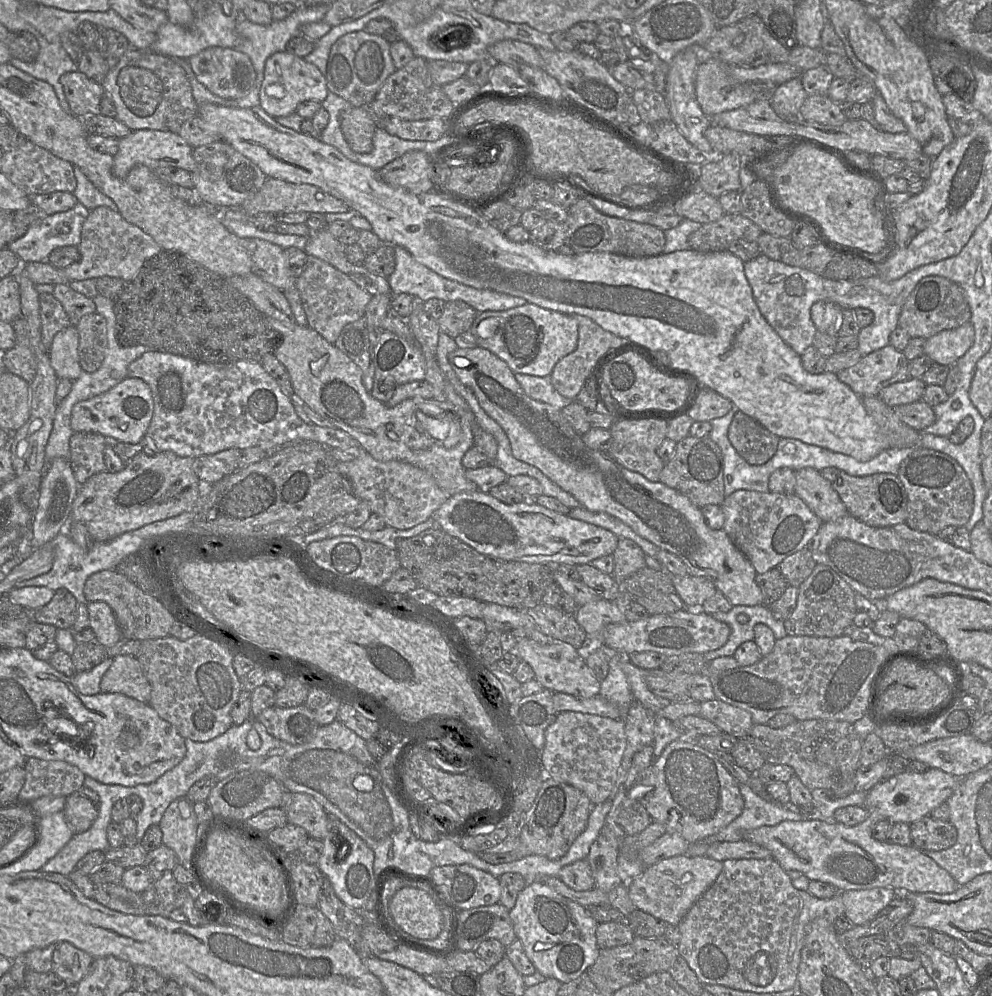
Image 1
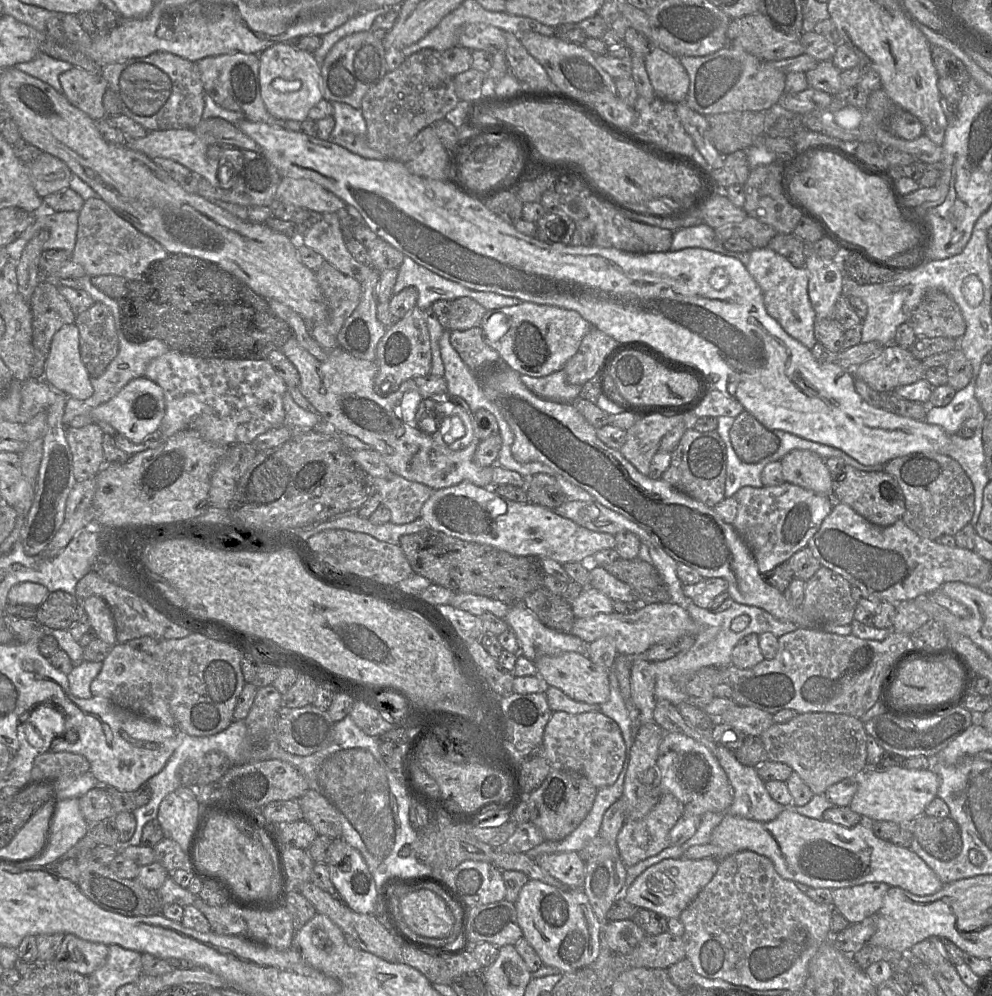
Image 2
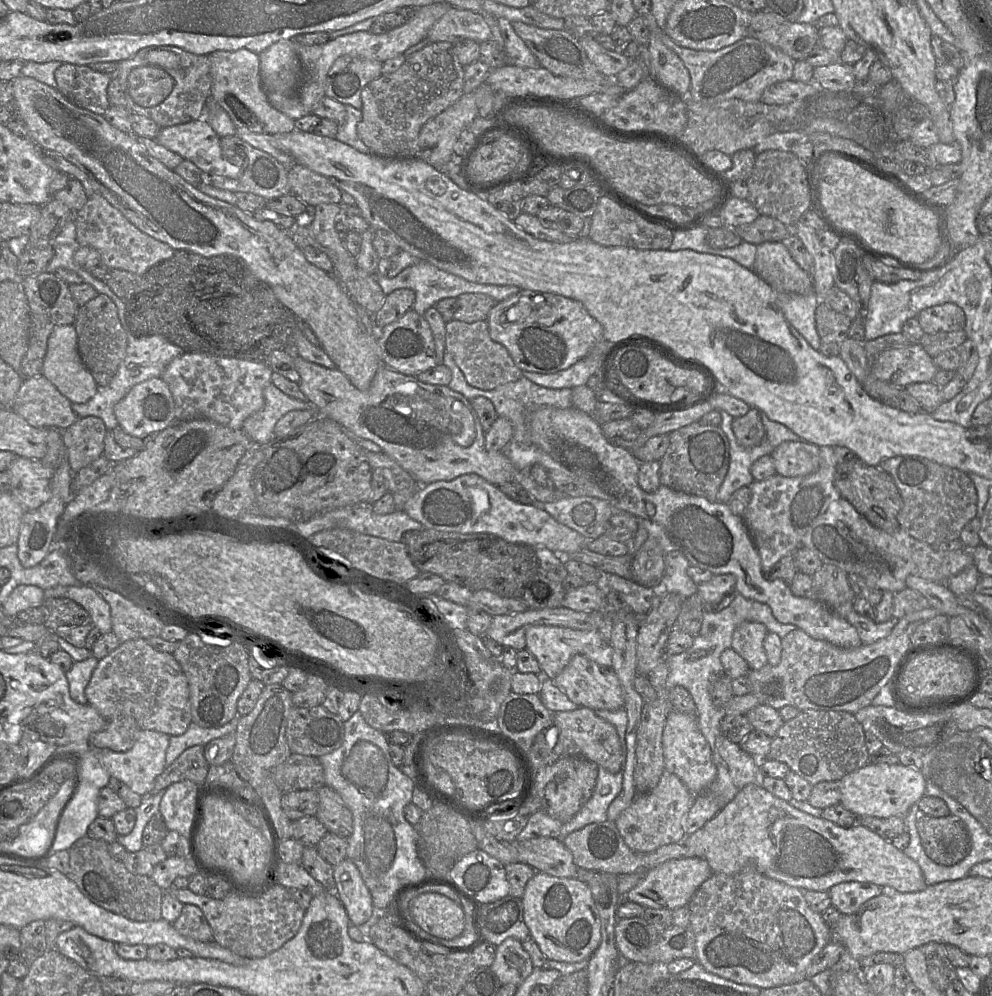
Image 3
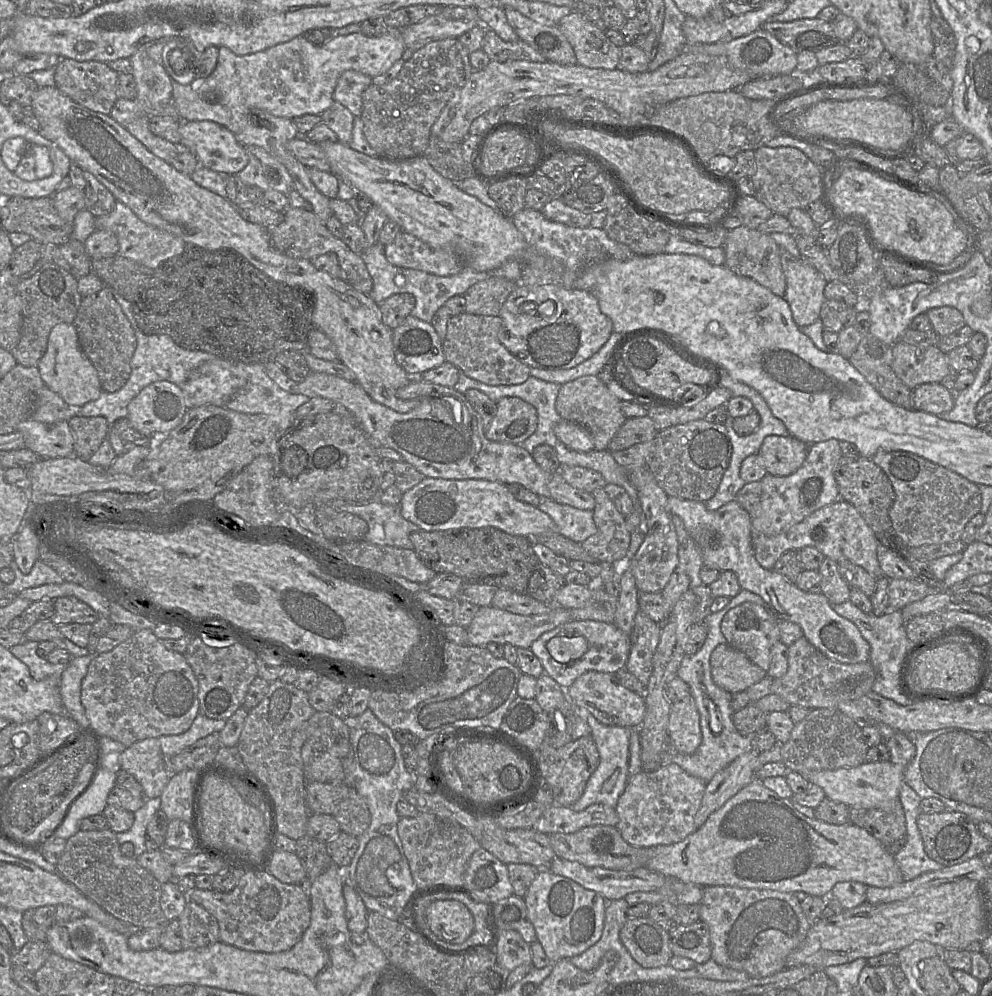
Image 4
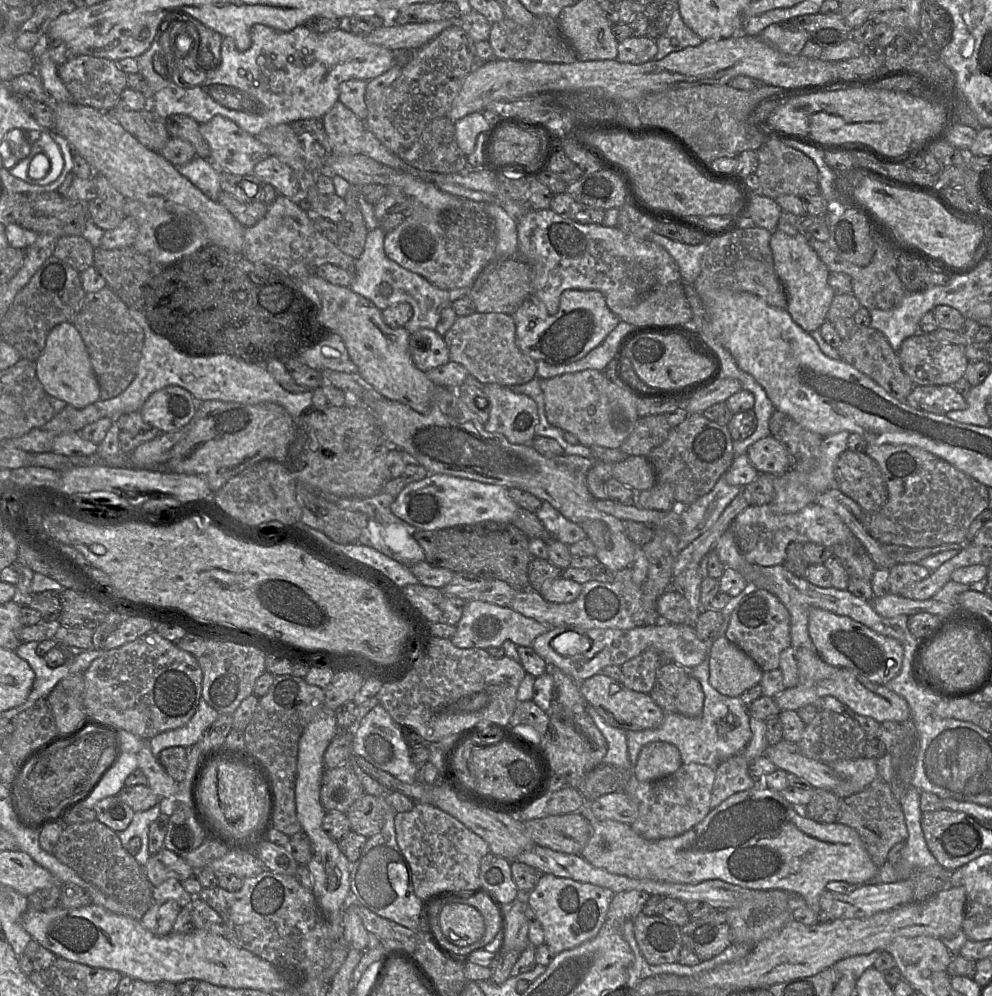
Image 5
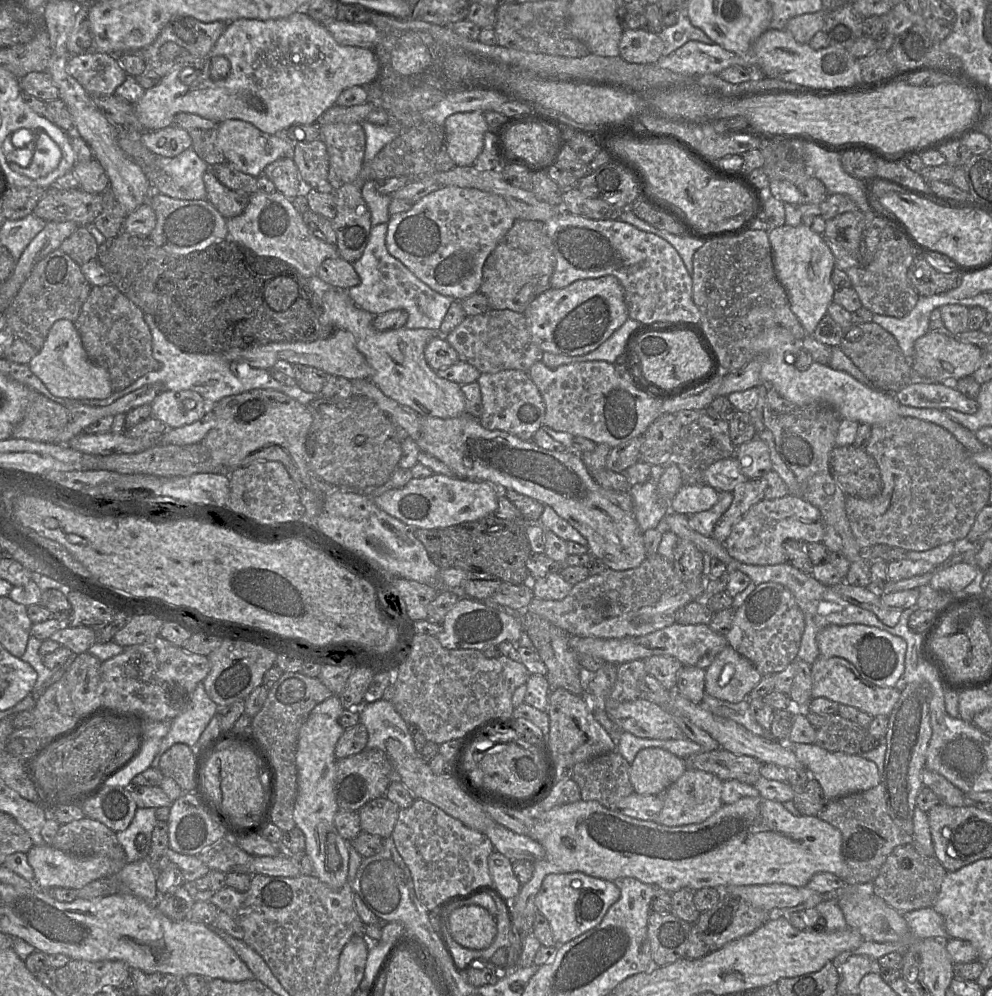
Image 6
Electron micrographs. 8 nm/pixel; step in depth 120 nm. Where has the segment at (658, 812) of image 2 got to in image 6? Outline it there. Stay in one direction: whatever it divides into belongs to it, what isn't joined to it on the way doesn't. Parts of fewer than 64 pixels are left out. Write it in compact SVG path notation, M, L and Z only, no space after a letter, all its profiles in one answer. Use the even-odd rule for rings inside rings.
M687 768L676 782L660 794L663 799L663 807L656 823L677 827L705 821L723 806L722 787L723 781L717 776L705 771Z

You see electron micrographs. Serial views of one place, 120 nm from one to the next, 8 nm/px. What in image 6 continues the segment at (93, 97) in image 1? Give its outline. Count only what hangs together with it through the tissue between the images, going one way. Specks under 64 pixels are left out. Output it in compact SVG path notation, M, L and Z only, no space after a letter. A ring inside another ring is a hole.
M105 53L71 55L66 71L90 96L110 96L127 76L116 56Z

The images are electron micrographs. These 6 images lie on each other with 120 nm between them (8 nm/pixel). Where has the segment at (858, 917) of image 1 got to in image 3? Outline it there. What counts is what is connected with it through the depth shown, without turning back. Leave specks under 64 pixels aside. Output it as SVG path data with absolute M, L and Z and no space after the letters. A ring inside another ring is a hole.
M843 882L829 890L832 905L843 915L856 913L871 898L881 895L883 887L864 882Z

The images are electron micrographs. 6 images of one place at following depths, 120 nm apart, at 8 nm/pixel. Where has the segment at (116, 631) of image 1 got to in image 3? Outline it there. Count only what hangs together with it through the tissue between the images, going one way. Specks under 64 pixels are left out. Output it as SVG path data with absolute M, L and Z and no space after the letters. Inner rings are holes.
M77 584L72 586L57 585L44 590L45 599L50 598L69 598L82 606L90 615L92 625L97 627L101 634L112 631L110 607L108 603L92 587Z

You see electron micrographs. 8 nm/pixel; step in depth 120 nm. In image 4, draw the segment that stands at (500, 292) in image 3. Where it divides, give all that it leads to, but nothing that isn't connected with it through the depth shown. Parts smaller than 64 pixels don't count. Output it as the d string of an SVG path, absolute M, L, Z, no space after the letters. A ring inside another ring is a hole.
M380 242L367 247L360 255L373 281L373 287L368 296L377 304L380 304L394 294L408 293L415 298L415 306L410 314L428 323L431 322L436 311L444 306L448 299L456 295L463 295L476 283L491 277L501 277L514 283L520 283L522 276L522 264L517 260L509 260L499 268L483 272L464 265L458 274L446 277L416 269L401 268L387 261L384 246Z

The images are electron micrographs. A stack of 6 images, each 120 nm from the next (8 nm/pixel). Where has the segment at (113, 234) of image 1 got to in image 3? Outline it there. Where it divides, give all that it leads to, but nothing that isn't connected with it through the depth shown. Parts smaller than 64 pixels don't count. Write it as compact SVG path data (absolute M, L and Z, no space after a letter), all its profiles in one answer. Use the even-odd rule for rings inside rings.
M100 194L87 198L85 205L74 214L76 242L79 246L96 249L101 256L100 265L143 275L157 263L174 255L175 250L143 233Z

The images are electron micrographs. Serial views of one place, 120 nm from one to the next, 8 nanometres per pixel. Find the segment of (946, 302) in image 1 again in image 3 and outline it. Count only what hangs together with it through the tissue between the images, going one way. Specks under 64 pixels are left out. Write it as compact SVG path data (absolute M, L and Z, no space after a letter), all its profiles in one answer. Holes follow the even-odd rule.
M944 303L922 310L917 319L924 333L954 332L964 330L966 316L954 303Z

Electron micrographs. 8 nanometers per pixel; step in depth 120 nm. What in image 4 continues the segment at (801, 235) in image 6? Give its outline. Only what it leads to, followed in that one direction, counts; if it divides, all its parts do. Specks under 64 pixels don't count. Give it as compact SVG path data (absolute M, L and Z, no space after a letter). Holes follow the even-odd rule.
M780 249L780 259L786 278L784 299L790 306L793 320L798 327L809 326L820 319L827 281L813 266L784 249Z

